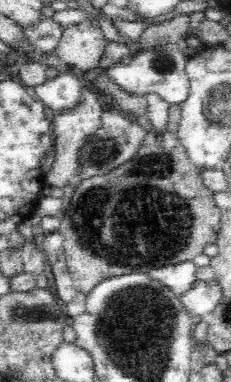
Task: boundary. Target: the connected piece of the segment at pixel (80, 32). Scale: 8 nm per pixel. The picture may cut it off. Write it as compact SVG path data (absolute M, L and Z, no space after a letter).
M83 18L62 31L61 37L53 51L52 60L60 67L77 67L83 71L98 67L108 40L103 35L101 27L94 19Z

